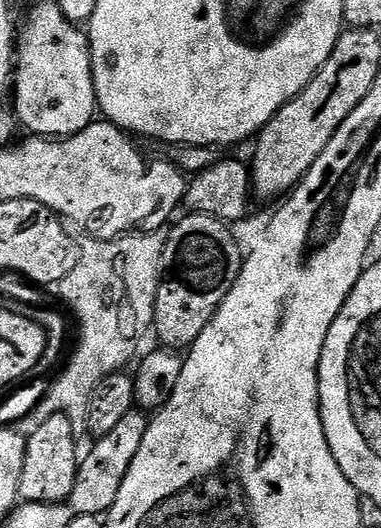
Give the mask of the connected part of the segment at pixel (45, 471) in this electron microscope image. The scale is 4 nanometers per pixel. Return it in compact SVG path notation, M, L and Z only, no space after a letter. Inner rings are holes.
M64 413L50 415L38 431L28 436L26 463L22 463L22 479L18 483L20 501L33 501L47 505L59 505L67 502L76 486L76 476L80 470L81 458L76 457L78 435Z

